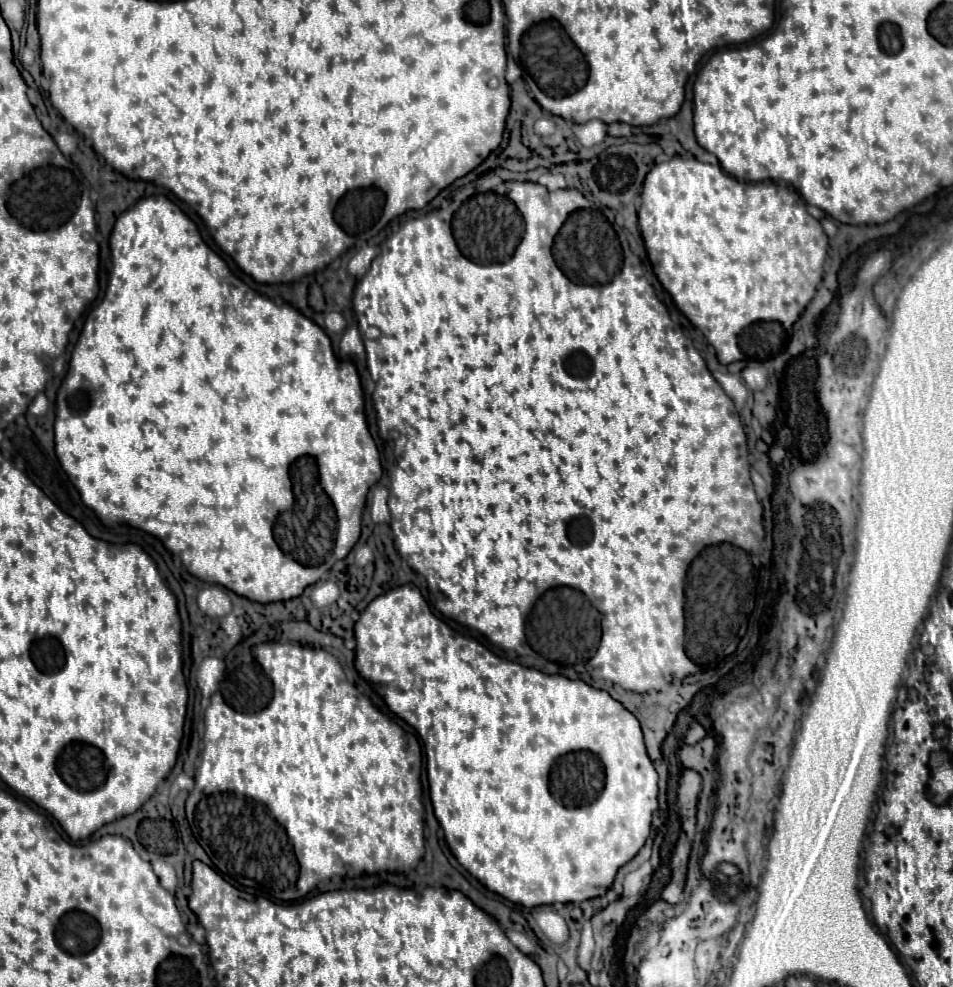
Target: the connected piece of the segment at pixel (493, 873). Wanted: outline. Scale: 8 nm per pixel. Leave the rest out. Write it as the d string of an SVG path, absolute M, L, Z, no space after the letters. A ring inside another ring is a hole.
M415 585L397 587L385 595L373 599L367 609L361 613L355 623L355 667L369 683L373 683L379 695L385 699L387 707L405 719L423 739L425 755L427 755L427 779L429 793L435 809L435 817L445 831L445 839L457 861L487 889L503 895L511 903L519 903L525 907L535 905L551 905L551 903L581 903L593 897L601 897L611 887L617 869L629 863L651 831L651 817L657 811L657 791L659 791L659 775L653 767L653 761L647 755L643 743L643 731L637 717L627 711L619 701L615 701L607 691L595 689L585 681L573 681L563 675L547 675L537 669L523 667L519 663L507 661L485 649L475 639L457 635L447 623L437 619L429 605L425 603L421 591ZM399 673L403 673L403 685L399 687Z

